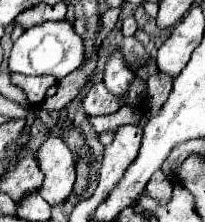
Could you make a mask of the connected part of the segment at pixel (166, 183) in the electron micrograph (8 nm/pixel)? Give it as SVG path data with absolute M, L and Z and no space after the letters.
M156 171L156 173L150 177L150 181L148 181L148 185L146 185L146 191L148 191L148 195L150 195L158 205L164 205L164 203L168 203L170 197L172 197L172 181L170 181L162 171Z

